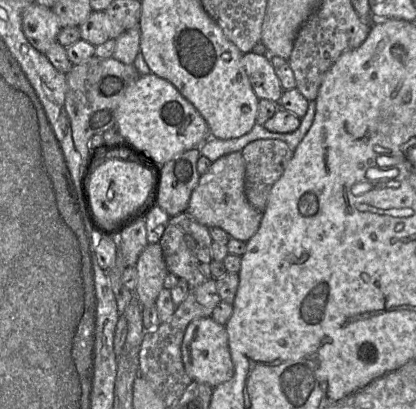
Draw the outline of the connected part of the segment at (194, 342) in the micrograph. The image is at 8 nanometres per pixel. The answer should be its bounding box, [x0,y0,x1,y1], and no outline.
[181,317,234,388]

